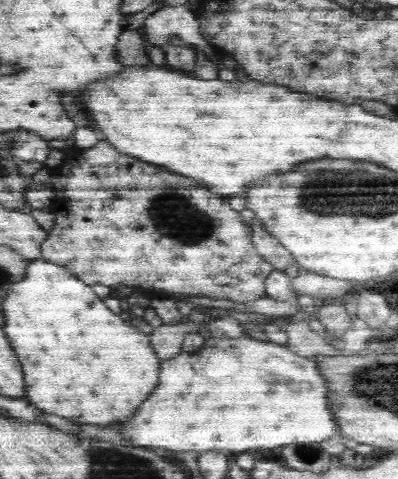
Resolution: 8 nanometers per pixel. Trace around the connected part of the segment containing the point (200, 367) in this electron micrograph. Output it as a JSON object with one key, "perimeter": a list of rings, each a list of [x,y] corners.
{"perimeter":[[[243,334],[238,338],[211,335],[192,353],[159,359],[154,390],[134,408],[134,412],[112,424],[116,434],[134,446],[148,450],[180,452],[198,450],[232,450],[244,452],[250,448],[284,446],[298,438],[300,442],[322,442],[336,436],[336,430],[325,403],[325,389],[310,358],[296,356],[285,346],[258,341]]]}

